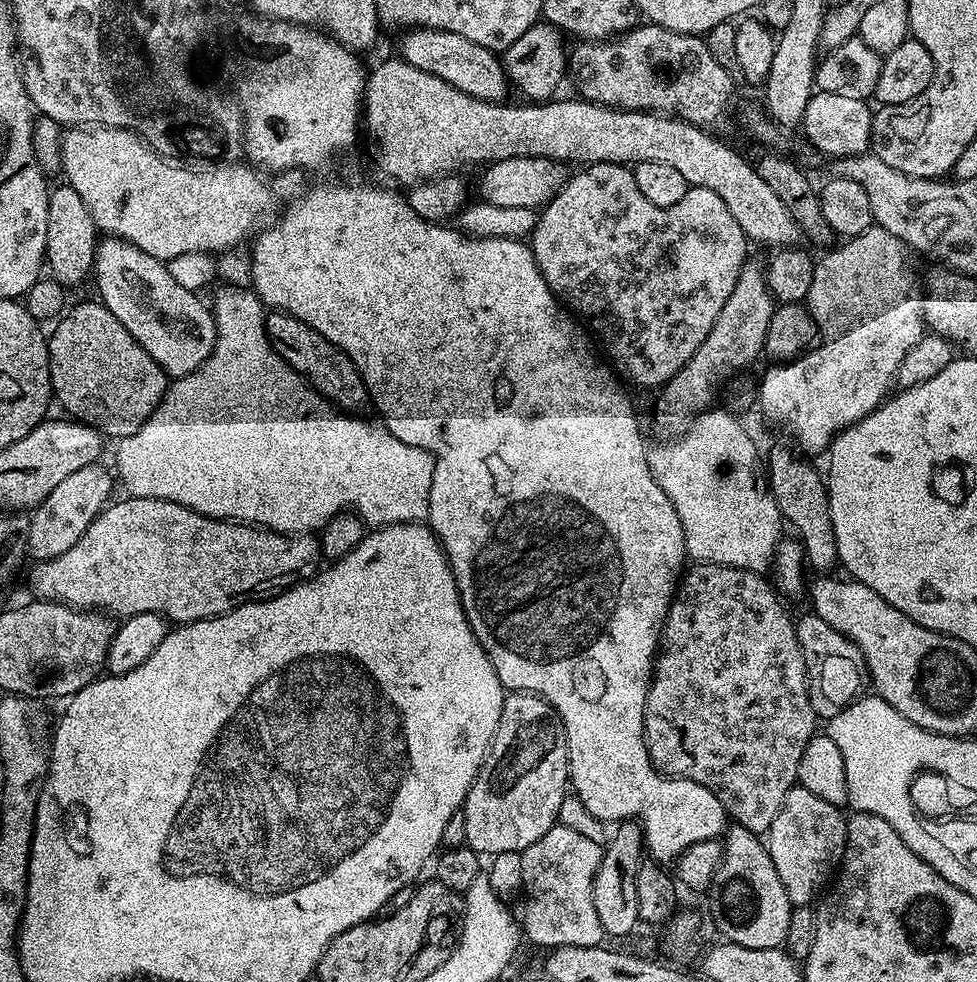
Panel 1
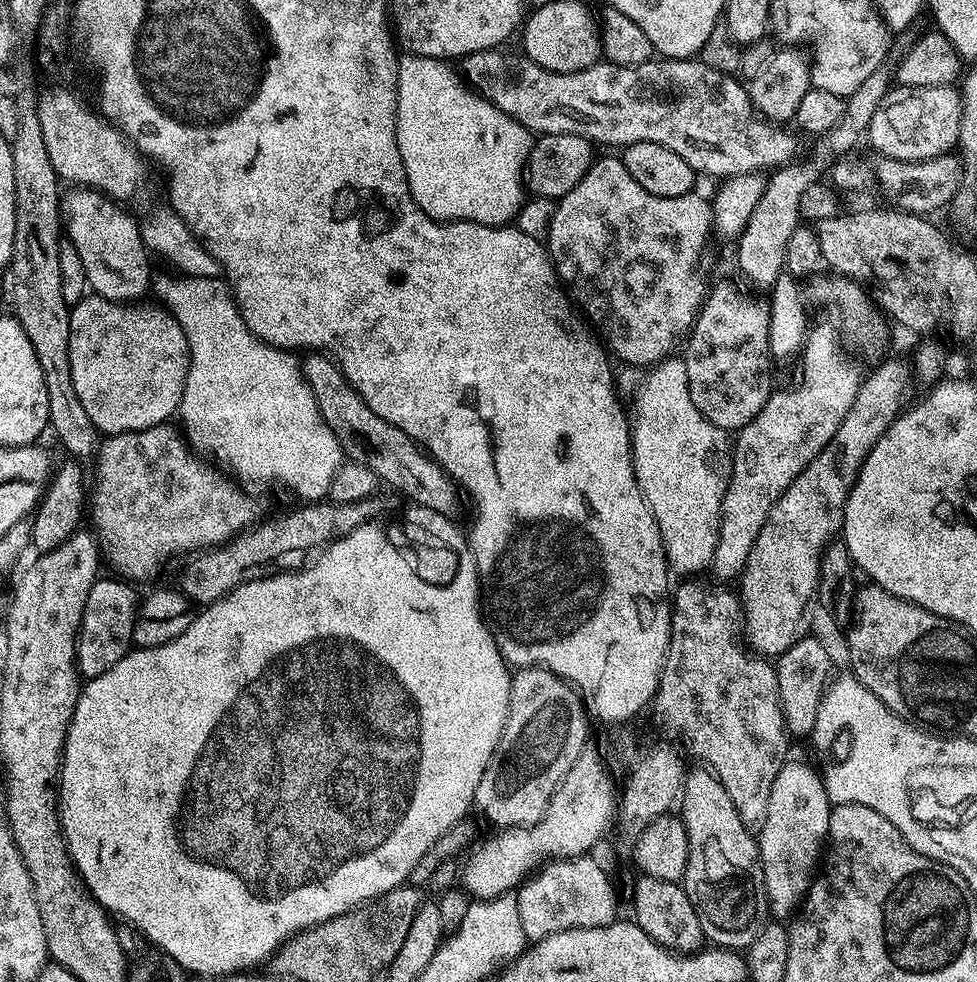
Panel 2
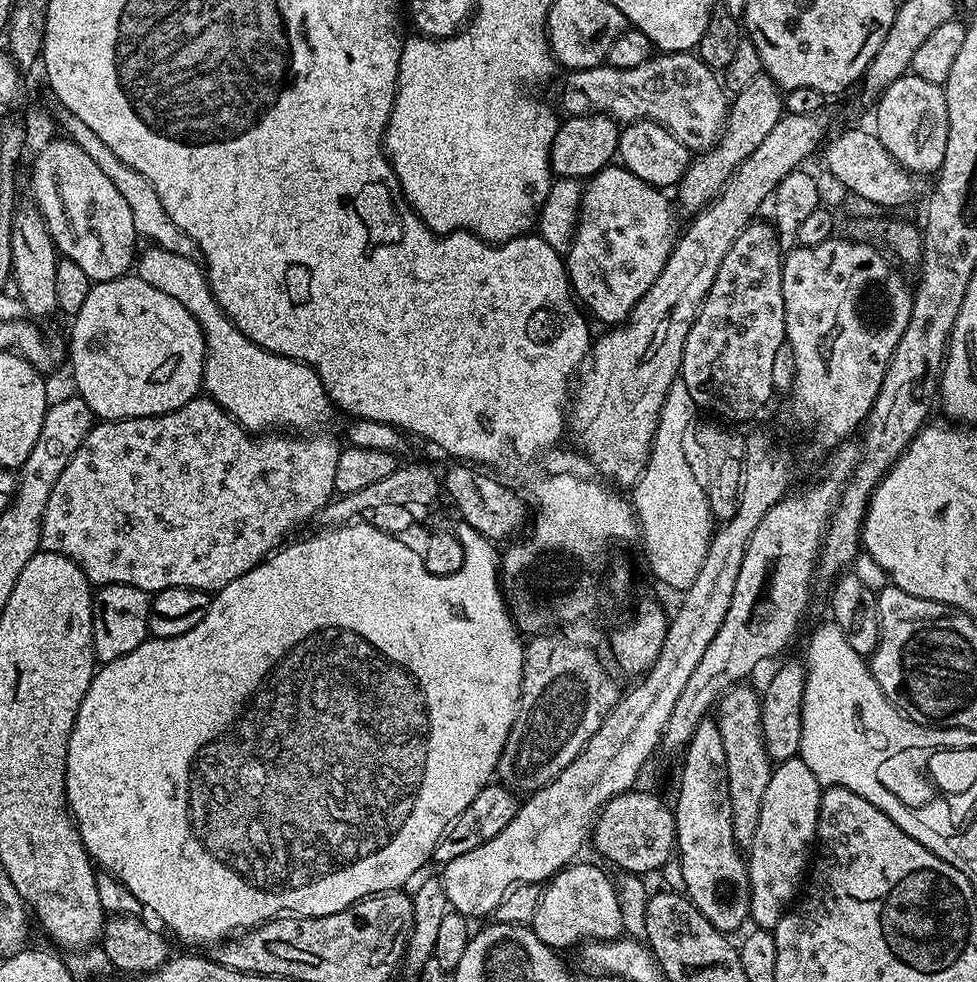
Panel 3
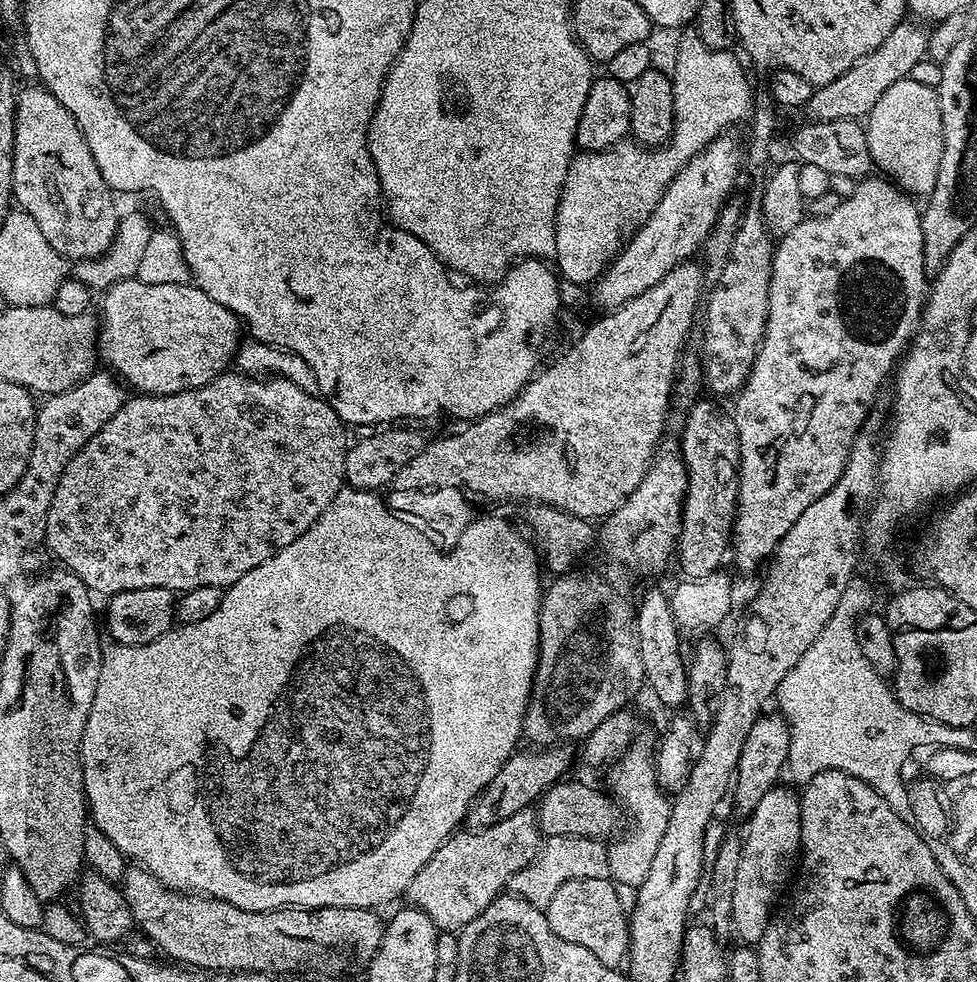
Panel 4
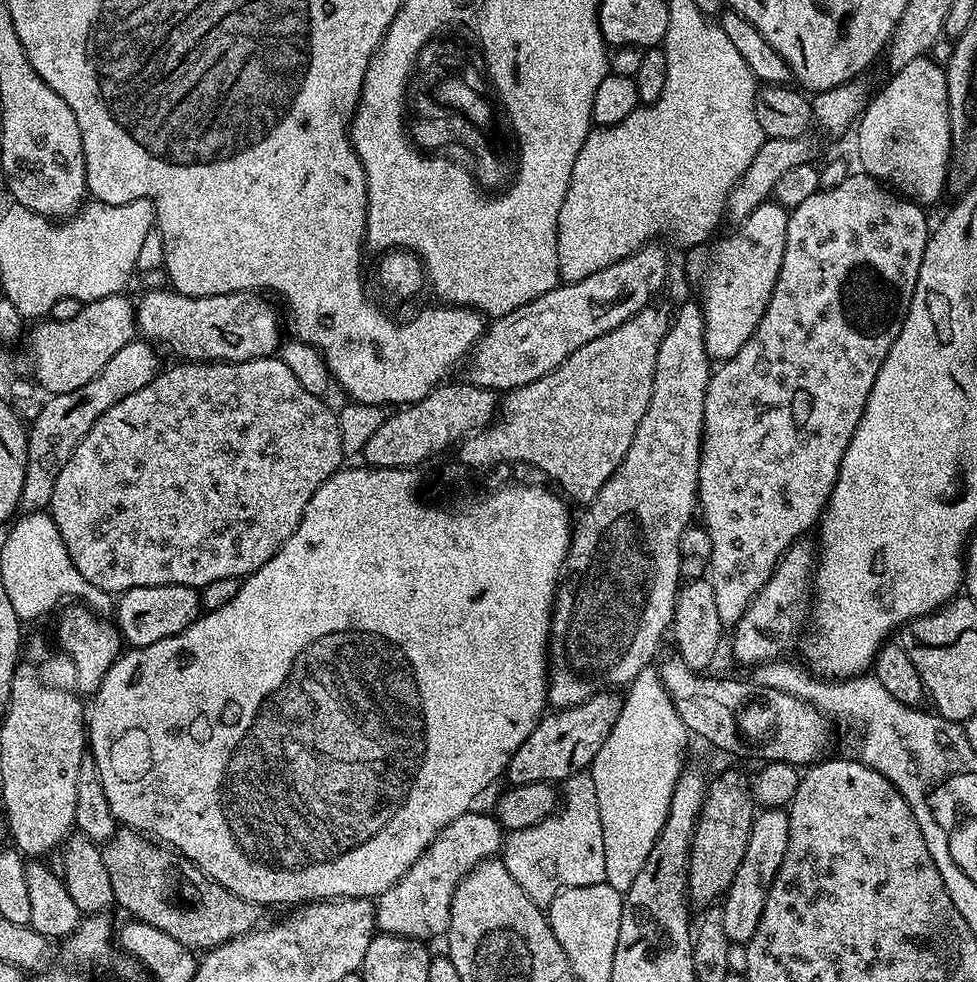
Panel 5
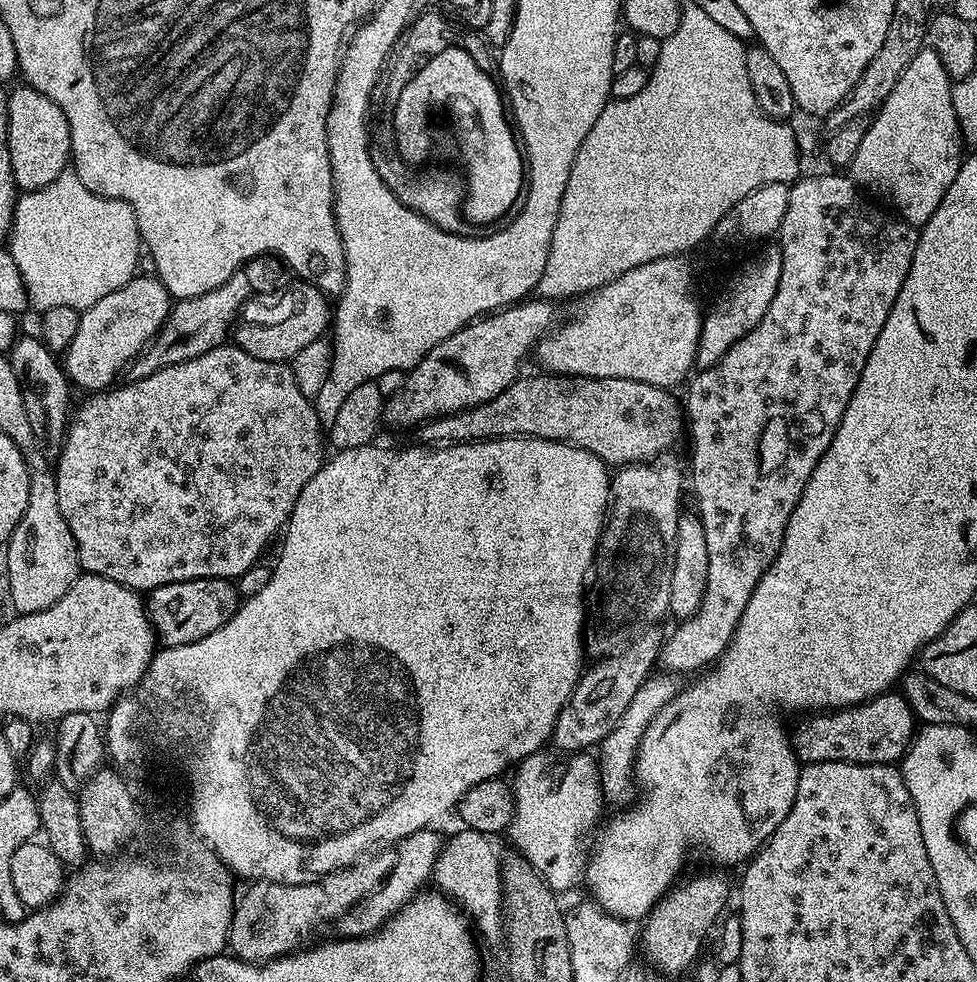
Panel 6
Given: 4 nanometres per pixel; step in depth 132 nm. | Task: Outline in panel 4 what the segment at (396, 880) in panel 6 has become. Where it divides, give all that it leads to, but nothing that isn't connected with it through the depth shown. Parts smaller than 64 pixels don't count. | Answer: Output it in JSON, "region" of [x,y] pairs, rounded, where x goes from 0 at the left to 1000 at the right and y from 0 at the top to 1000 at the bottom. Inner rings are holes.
{"region":[[[540,825],[501,843],[468,846],[428,886],[416,909],[417,920],[433,927],[447,946],[470,950],[520,904],[520,895],[525,890],[535,886],[553,869],[554,858],[553,842]]]}

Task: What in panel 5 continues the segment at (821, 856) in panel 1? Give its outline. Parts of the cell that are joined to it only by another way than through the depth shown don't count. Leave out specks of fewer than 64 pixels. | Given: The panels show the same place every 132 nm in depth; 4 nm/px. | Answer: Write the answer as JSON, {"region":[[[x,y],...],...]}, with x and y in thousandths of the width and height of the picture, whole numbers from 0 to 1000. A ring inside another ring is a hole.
{"region":[[[801,822],[782,823],[773,828],[759,882],[755,882],[755,890],[751,890],[751,898],[739,916],[741,946],[750,962],[765,962],[772,947],[776,947],[776,939],[784,923],[786,907],[800,882],[800,874],[805,874],[805,862],[808,857],[809,837],[807,828]]]}

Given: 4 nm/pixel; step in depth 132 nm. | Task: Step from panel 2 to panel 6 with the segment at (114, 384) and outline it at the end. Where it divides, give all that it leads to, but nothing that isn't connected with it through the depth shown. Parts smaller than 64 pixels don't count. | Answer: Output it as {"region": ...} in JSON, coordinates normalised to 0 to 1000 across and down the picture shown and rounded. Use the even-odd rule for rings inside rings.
{"region":[[[303,283],[300,286],[292,293],[279,292],[275,296],[259,299],[250,307],[250,313],[241,327],[242,334],[240,330],[241,353],[260,365],[295,369],[309,352],[329,345],[337,337],[337,302],[313,285]]]}

